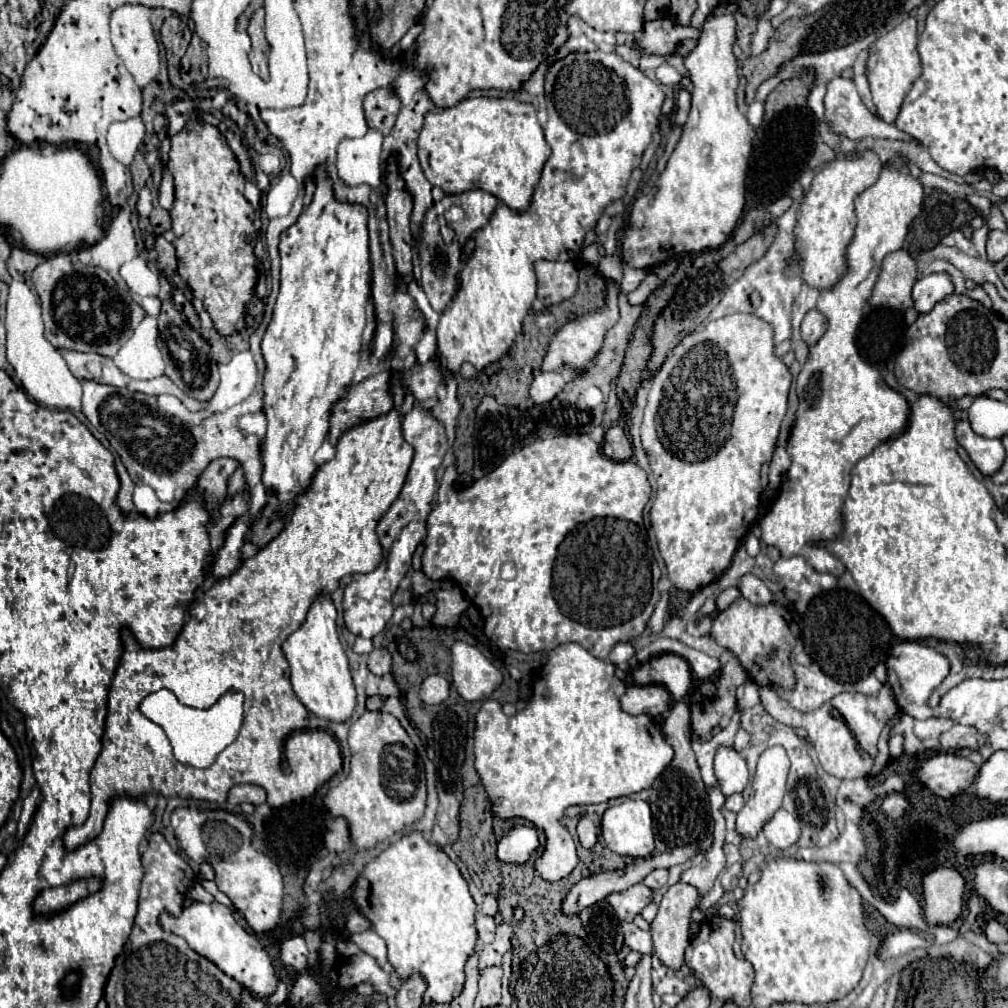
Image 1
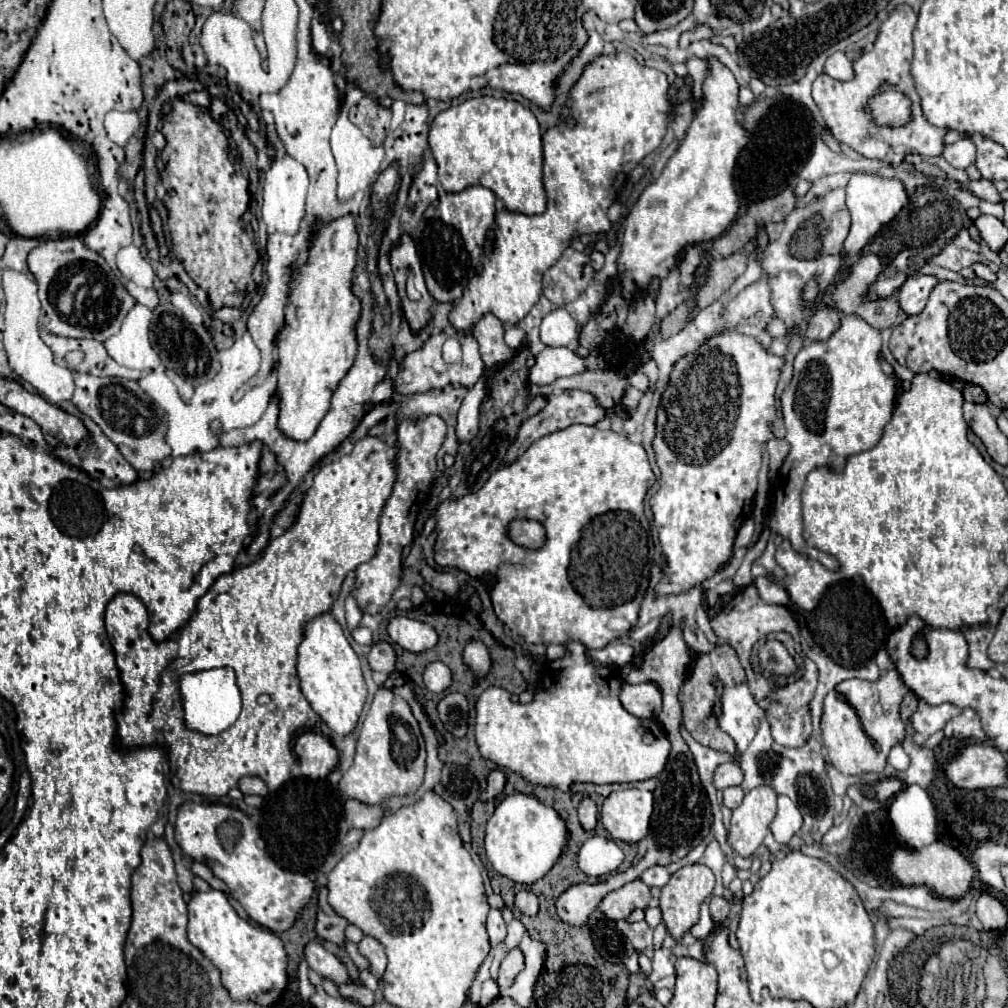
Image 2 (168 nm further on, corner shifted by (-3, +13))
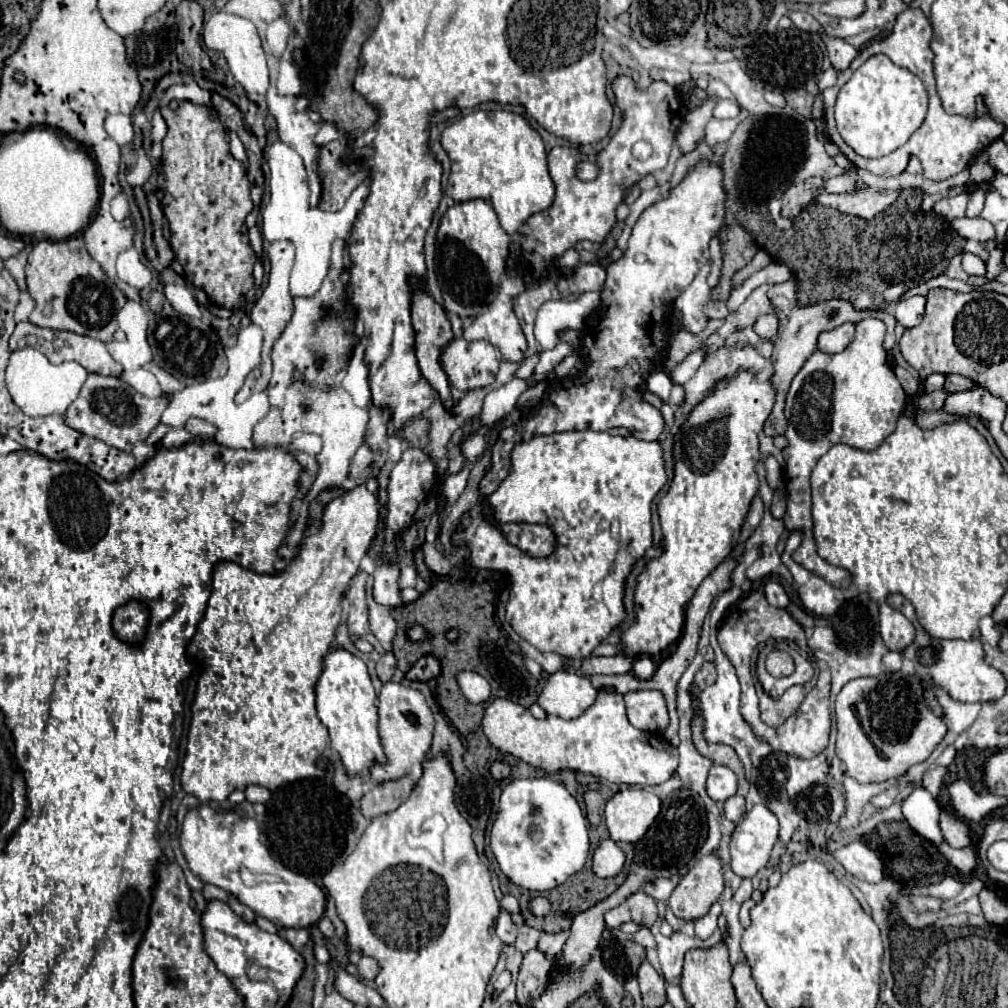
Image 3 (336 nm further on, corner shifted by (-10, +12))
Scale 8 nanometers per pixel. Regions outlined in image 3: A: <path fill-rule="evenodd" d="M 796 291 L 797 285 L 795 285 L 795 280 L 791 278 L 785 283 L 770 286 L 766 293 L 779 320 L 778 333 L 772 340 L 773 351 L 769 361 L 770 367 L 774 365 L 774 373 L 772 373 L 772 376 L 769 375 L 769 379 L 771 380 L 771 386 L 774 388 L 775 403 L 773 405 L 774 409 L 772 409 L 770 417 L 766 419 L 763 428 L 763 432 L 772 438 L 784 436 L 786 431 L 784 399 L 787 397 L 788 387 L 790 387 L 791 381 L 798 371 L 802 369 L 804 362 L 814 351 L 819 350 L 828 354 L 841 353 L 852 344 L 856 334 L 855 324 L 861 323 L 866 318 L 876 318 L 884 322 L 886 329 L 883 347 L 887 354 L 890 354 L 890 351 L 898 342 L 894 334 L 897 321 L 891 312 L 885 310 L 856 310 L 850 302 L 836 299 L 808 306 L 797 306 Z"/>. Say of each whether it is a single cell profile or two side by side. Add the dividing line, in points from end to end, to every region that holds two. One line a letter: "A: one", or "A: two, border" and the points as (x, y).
A: two, border (854, 324), (848, 321), (833, 329), (824, 331), (817, 339), (817, 349)

